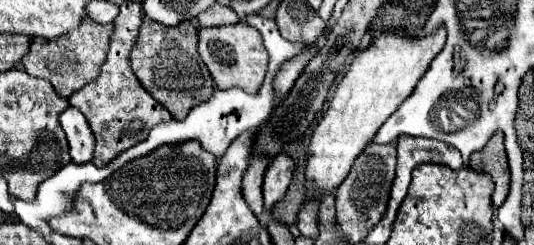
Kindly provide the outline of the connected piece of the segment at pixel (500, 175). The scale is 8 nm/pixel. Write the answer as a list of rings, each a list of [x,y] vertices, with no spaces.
[[[496,131],[482,151],[476,151],[470,155],[470,167],[474,171],[492,175],[492,179],[494,179],[492,201],[494,201],[494,205],[500,205],[504,201],[504,197],[508,195],[508,187],[510,187],[510,169],[508,169],[508,159],[506,159],[506,151],[504,151],[502,131]]]

